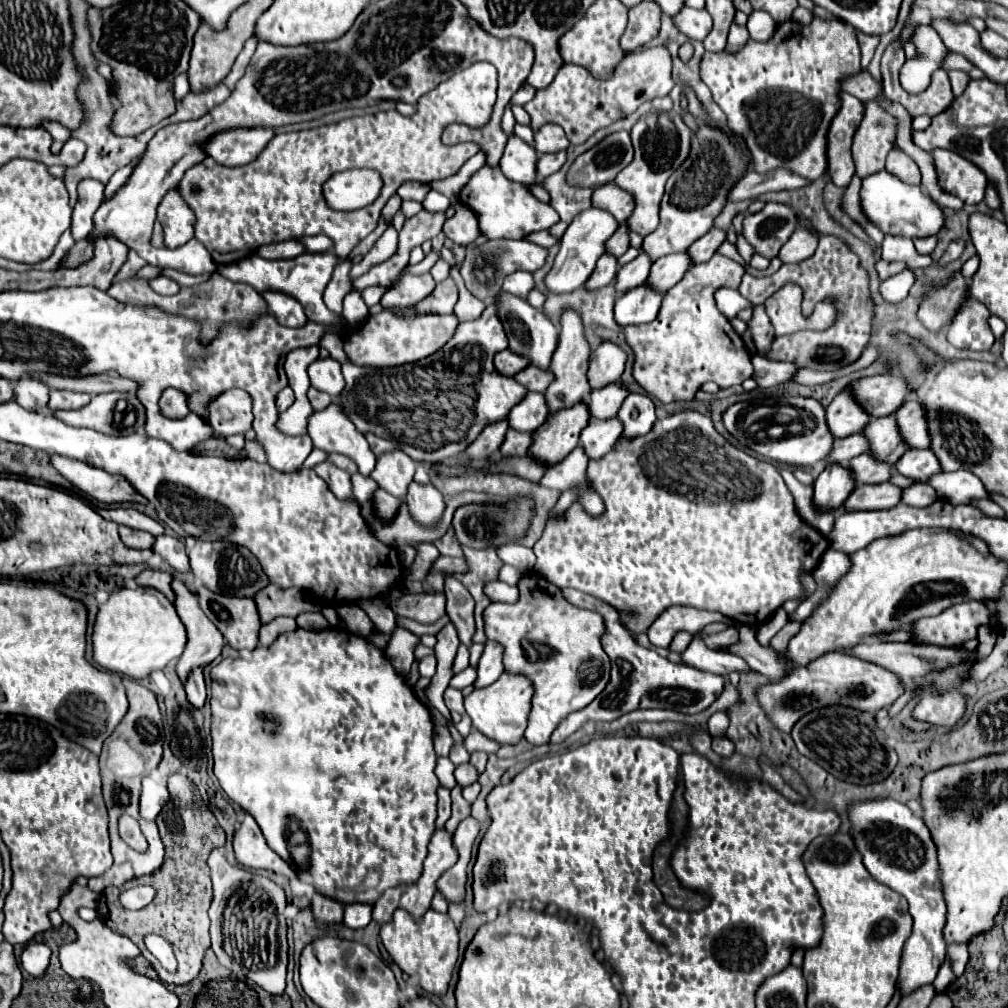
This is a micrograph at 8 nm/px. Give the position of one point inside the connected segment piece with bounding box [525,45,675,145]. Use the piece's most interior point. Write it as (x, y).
(581, 105)

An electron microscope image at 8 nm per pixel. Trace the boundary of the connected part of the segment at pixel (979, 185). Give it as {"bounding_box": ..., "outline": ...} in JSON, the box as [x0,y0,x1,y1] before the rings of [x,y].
{"bounding_box":[933,149,987,205],"outline":[[[947,149],[933,151],[933,157],[939,171],[939,183],[947,193],[957,195],[967,205],[975,205],[983,199],[987,177],[975,163]]]}

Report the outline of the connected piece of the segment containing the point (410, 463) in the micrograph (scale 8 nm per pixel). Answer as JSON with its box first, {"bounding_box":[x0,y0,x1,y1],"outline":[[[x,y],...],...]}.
{"bounding_box":[371,449,415,497],"outline":[[[397,449],[393,453],[383,453],[381,457],[377,457],[377,467],[371,473],[371,479],[393,497],[405,497],[413,475],[415,461]]]}

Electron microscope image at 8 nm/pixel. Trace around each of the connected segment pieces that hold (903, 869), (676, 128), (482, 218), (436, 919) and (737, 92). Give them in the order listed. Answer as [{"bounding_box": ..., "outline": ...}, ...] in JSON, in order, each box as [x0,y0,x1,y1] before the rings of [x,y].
[{"bounding_box":[849,799,947,997],"outline":[[[893,799],[863,801],[849,807],[853,821],[853,837],[863,855],[867,871],[887,887],[899,891],[909,901],[909,913],[913,917],[913,933],[907,939],[901,955],[901,969],[897,979],[897,991],[901,997],[915,989],[935,981],[937,971],[945,959],[947,943],[943,939],[947,905],[943,899],[943,885],[939,877],[937,847],[931,839],[931,831],[921,817],[915,817],[907,805]]]},{"bounding_box":[615,111,693,237],"outline":[[[649,111],[631,129],[633,145],[637,145],[635,157],[633,157],[631,165],[625,167],[617,175],[615,181],[619,183],[619,187],[623,187],[635,195],[635,203],[637,203],[635,215],[631,215],[631,219],[627,223],[631,223],[631,231],[637,231],[641,237],[649,235],[659,225],[659,203],[663,197],[665,181],[687,159],[691,135],[693,135],[693,131],[685,125],[683,117],[675,111],[665,111],[665,113]]]},{"bounding_box":[461,165,559,240],"outline":[[[485,165],[475,171],[469,183],[461,189],[461,201],[469,209],[475,211],[481,231],[489,240],[495,239],[522,239],[525,235],[548,230],[559,221],[559,215],[553,211],[551,205],[541,203],[527,187],[519,187],[519,183],[511,183],[501,171],[499,165],[491,167]]]},{"bounding_box":[381,909,459,997],"outline":[[[399,909],[393,915],[393,923],[381,927],[381,941],[383,941],[385,949],[389,951],[389,955],[393,957],[393,961],[407,975],[419,977],[419,985],[423,987],[425,993],[437,995],[437,997],[443,997],[447,993],[455,963],[457,963],[457,955],[459,955],[457,953],[459,937],[457,937],[457,929],[455,929],[453,921],[449,919],[449,915],[429,909],[425,913],[423,921],[415,923],[411,919],[411,915],[407,915],[407,911]]]},{"bounding_box":[701,15,861,179],"outline":[[[815,15],[809,25],[799,25],[793,19],[783,21],[769,41],[759,43],[749,39],[737,53],[705,53],[701,59],[701,79],[727,115],[727,127],[747,143],[757,173],[787,167],[805,179],[817,179],[827,173],[827,131],[841,107],[841,83],[861,73],[859,63],[861,49],[855,27],[839,19],[821,19]]]}]

